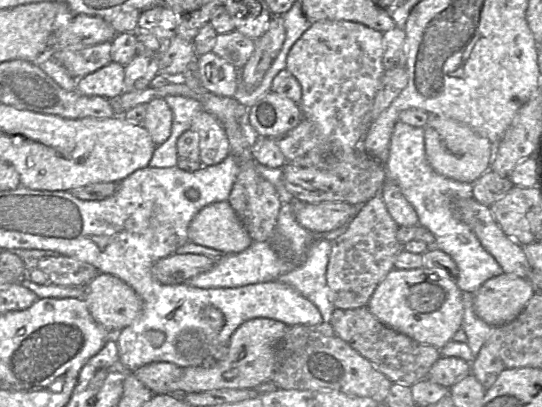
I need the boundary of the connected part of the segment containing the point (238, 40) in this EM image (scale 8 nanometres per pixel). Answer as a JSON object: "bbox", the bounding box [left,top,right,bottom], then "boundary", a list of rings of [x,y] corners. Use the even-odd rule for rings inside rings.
{"bbox":[212,31,256,69],"boundary":[[[238,31],[217,35],[212,52],[236,69],[242,69],[256,49],[256,41]]]}

